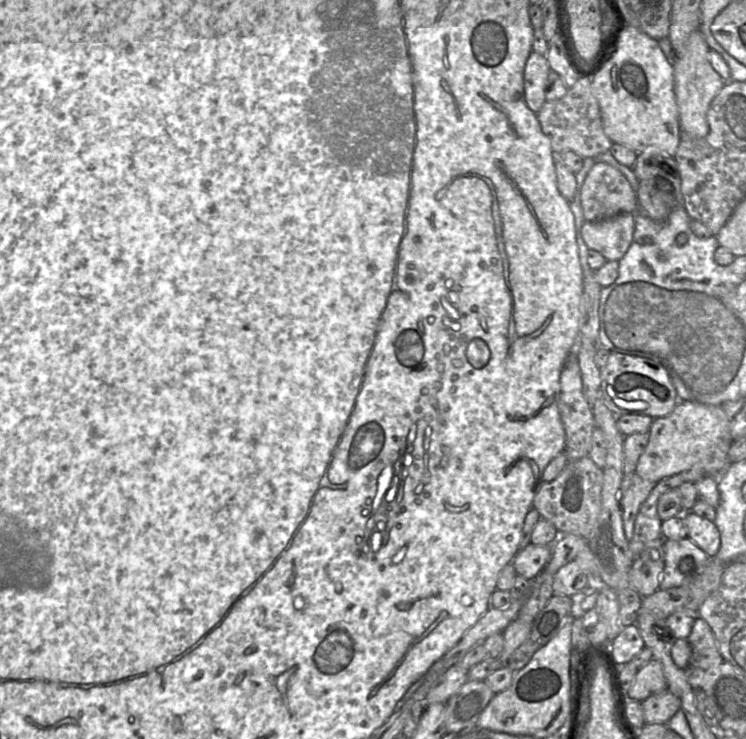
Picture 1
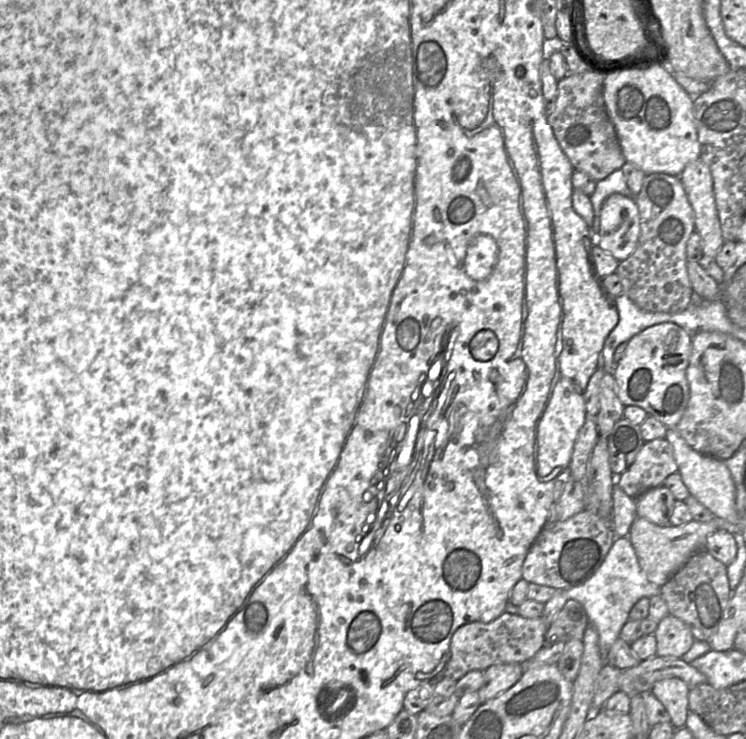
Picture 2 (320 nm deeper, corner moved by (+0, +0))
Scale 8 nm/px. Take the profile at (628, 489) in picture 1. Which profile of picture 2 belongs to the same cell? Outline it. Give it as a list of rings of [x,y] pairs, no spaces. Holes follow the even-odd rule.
[[[659,438],[644,443],[631,466],[616,477],[615,484],[628,496],[637,499],[648,490],[663,485],[664,480],[675,472],[678,472],[678,466],[672,446],[666,438]]]

